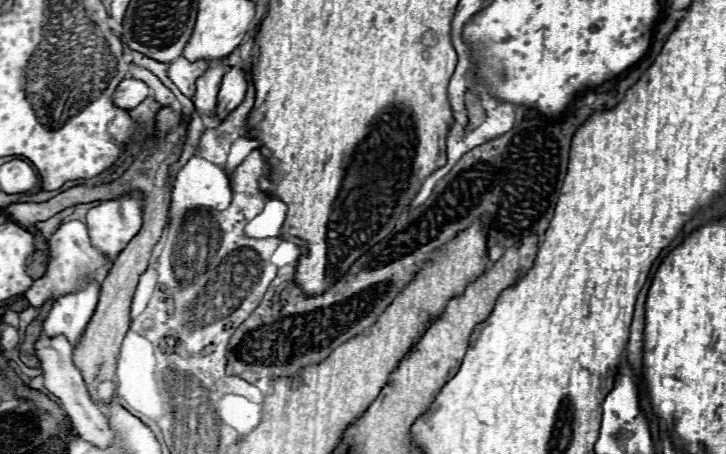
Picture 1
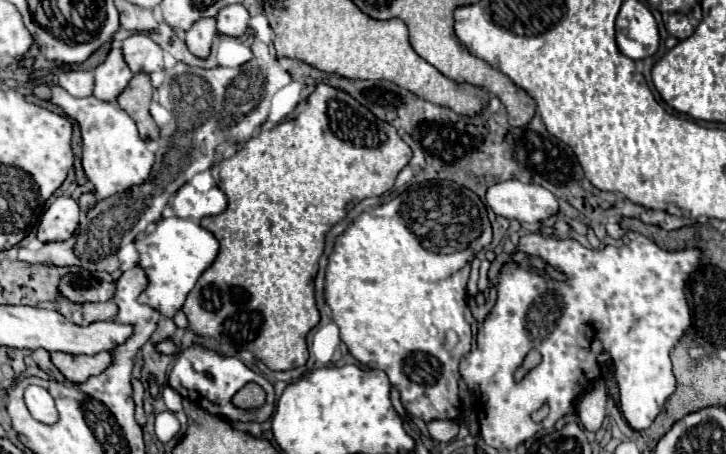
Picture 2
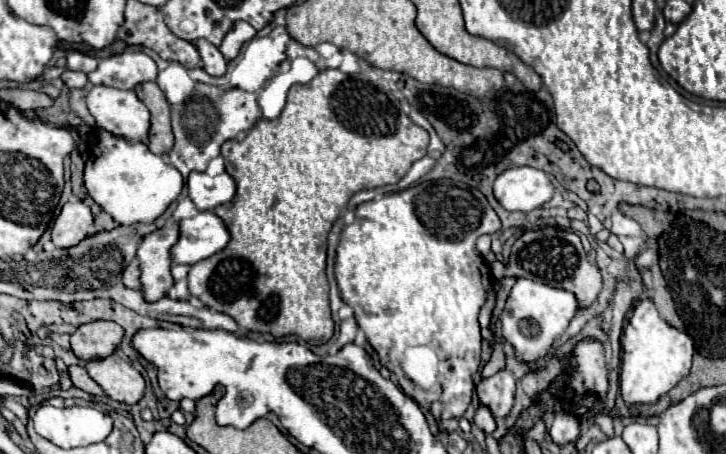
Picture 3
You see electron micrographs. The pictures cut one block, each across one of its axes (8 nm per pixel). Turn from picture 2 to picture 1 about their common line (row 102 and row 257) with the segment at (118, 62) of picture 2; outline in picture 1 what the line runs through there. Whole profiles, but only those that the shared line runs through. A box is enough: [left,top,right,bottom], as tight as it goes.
[86,192,142,258]

